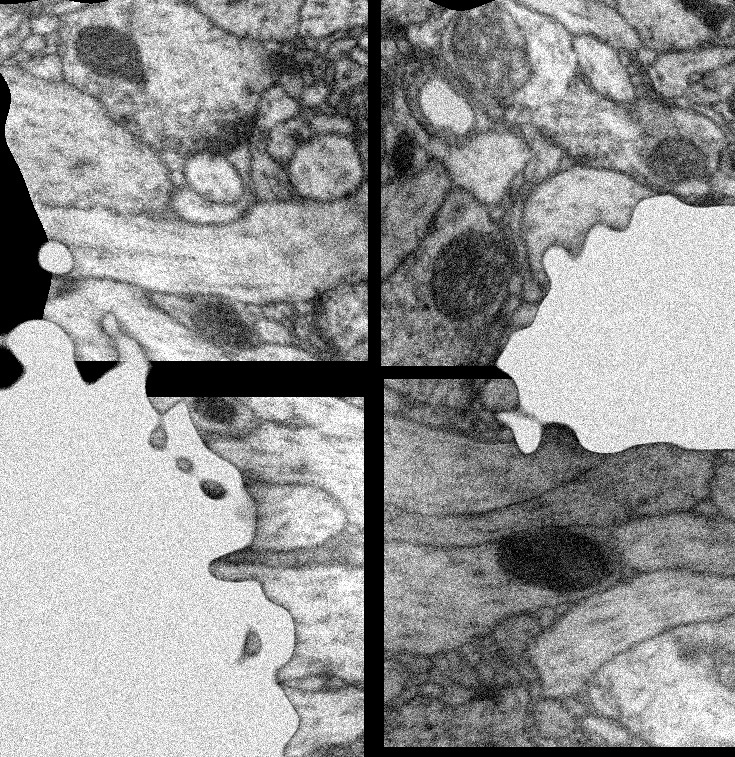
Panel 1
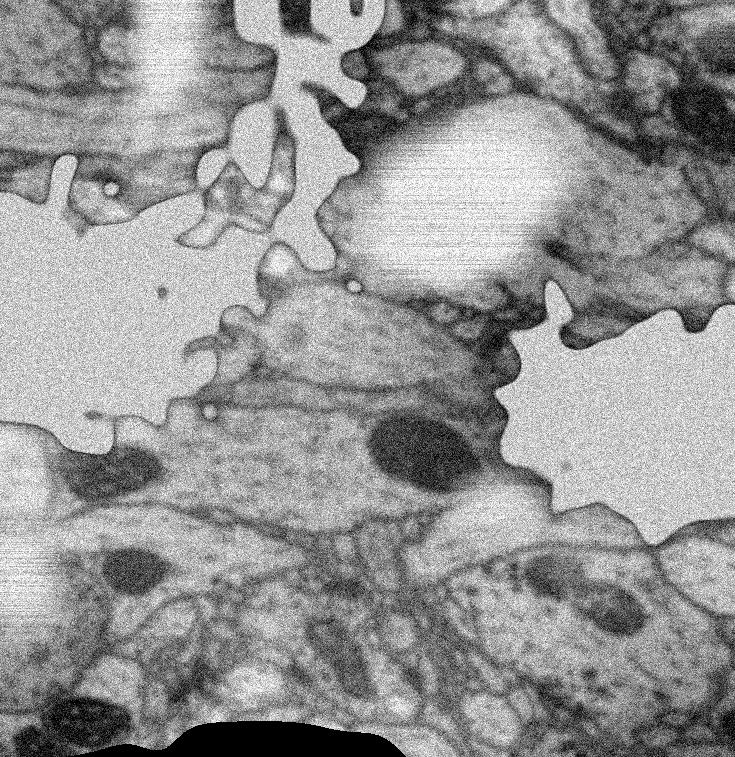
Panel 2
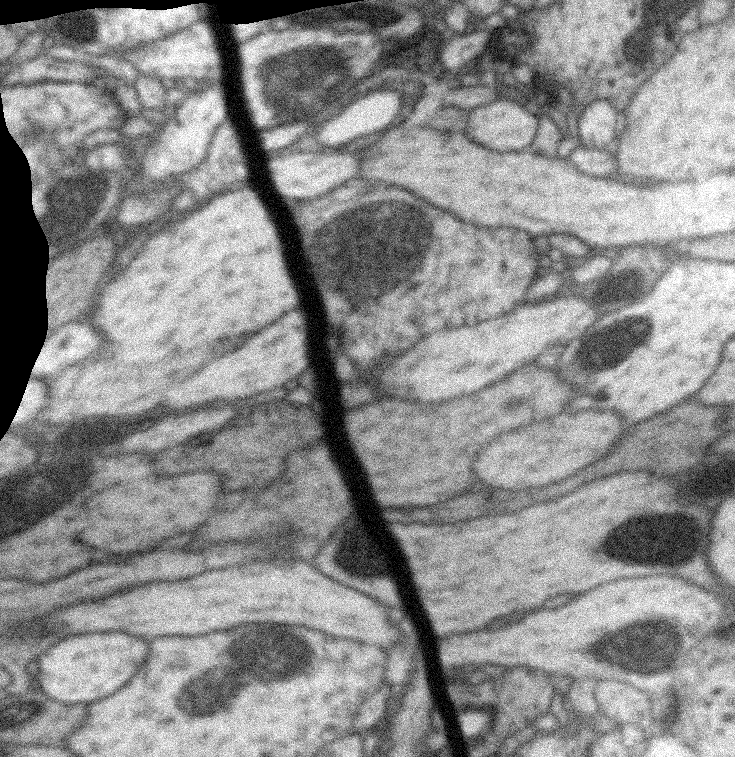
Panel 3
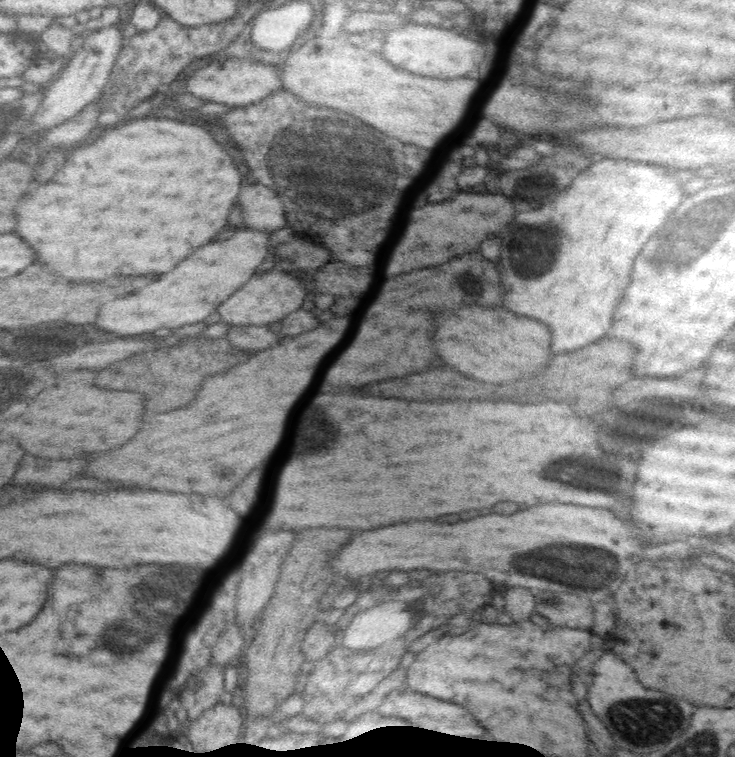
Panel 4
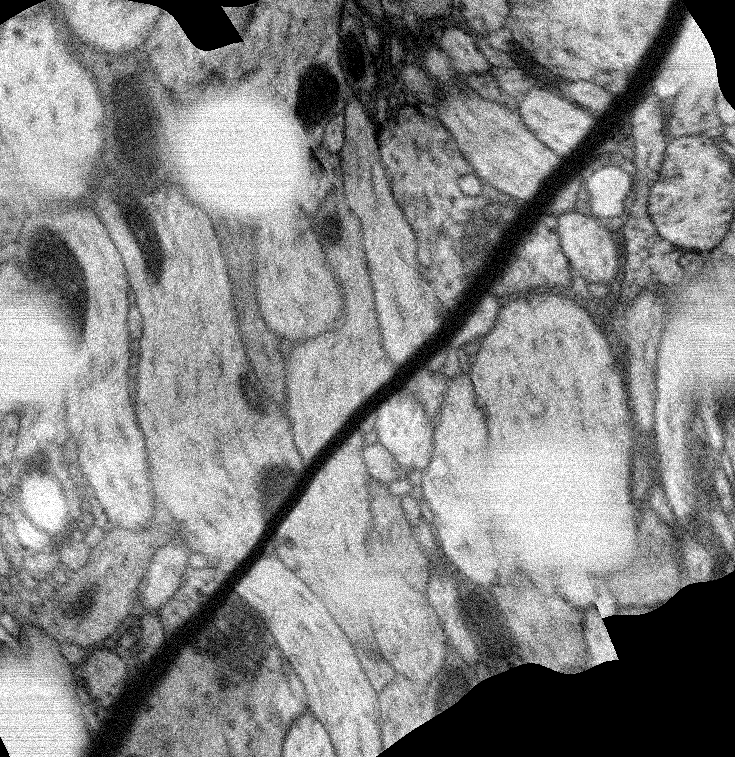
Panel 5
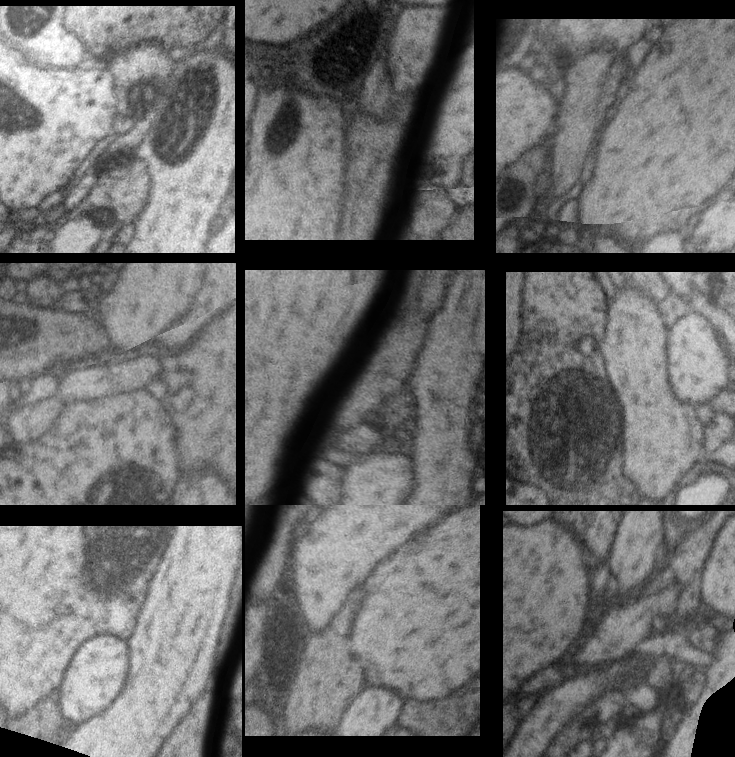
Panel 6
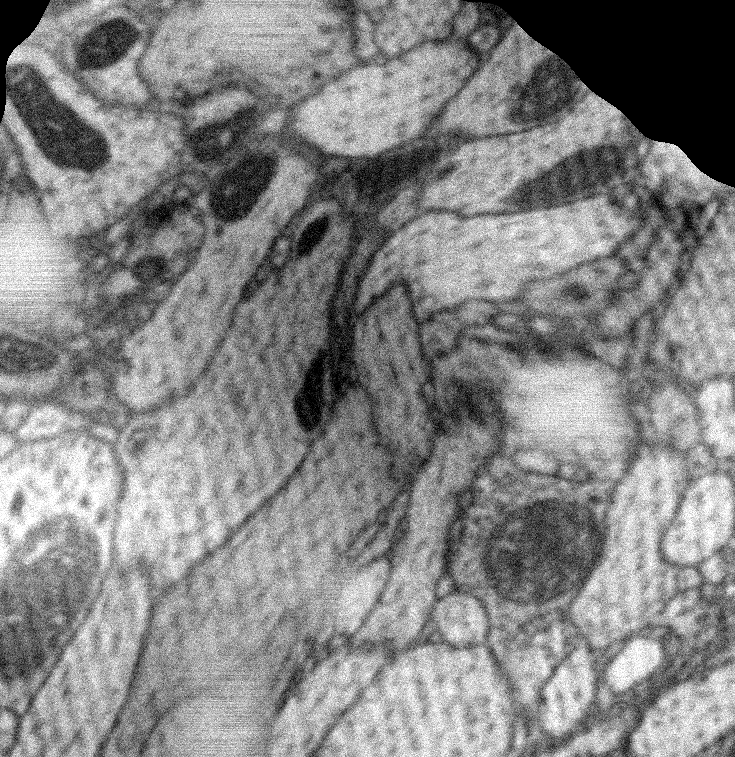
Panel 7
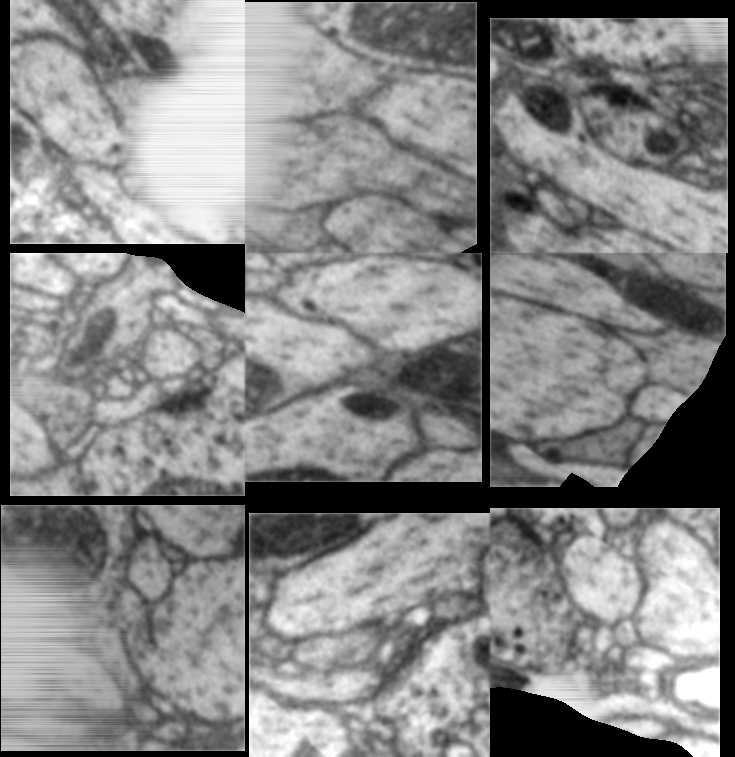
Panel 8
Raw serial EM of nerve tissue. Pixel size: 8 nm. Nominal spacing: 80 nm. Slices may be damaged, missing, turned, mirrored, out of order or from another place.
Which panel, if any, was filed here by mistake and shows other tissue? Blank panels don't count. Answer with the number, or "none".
none

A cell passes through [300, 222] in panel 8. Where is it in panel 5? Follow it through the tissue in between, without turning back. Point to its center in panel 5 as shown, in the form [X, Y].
[405, 554]

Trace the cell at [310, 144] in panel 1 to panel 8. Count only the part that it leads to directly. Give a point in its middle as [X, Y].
[600, 579]

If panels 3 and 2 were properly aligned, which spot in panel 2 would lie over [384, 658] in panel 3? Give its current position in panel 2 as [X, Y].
[453, 581]

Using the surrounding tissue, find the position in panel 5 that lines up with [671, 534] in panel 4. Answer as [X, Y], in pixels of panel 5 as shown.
[24, 155]

